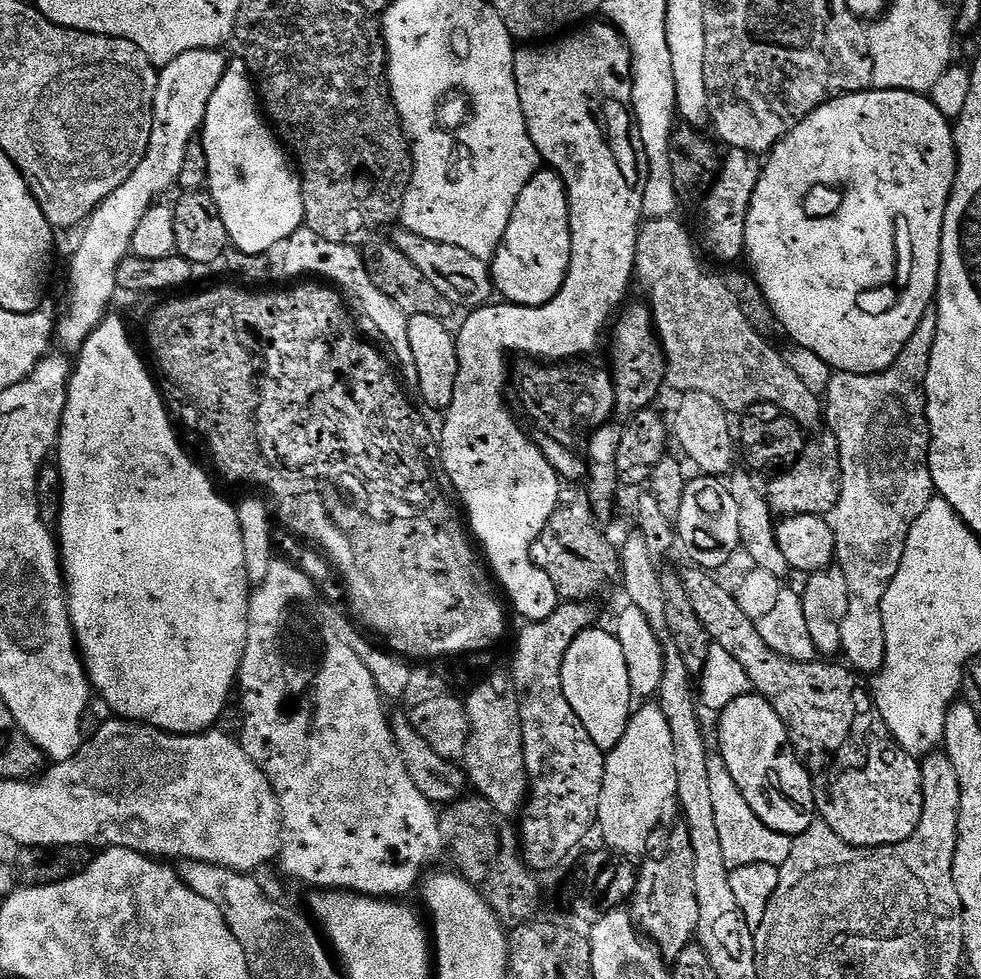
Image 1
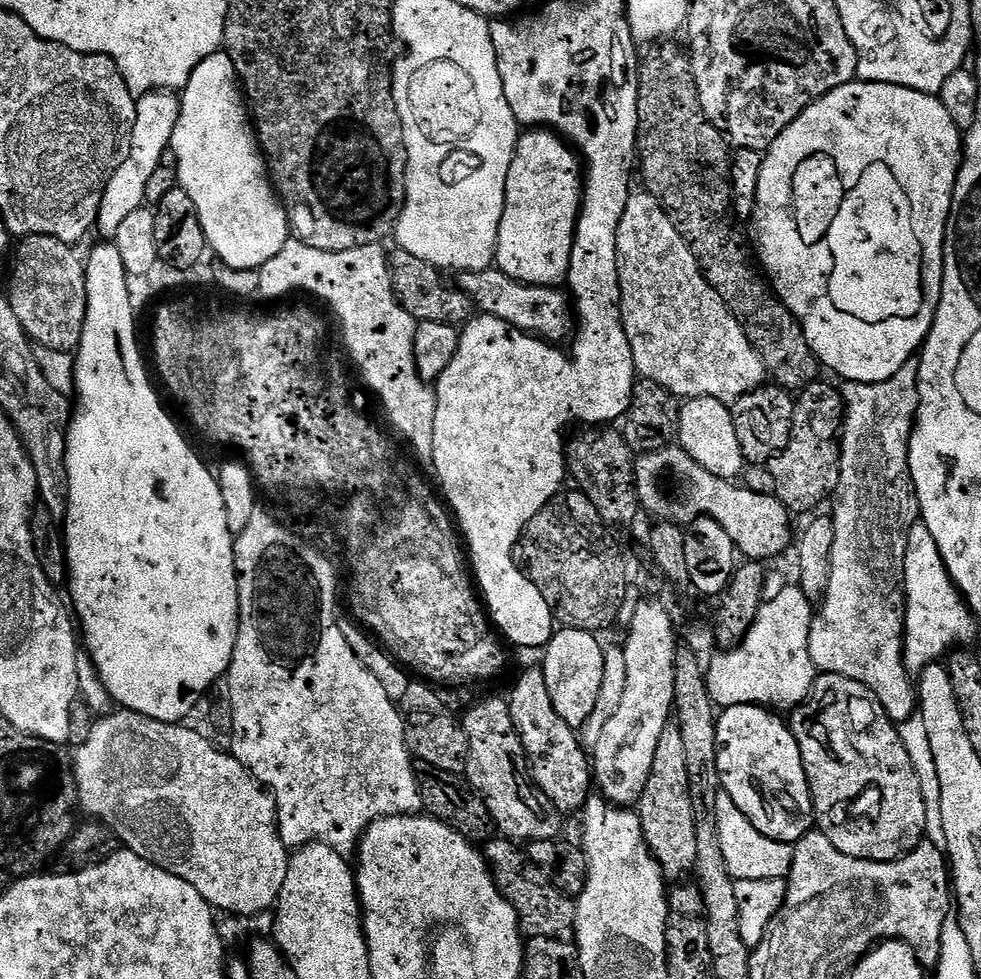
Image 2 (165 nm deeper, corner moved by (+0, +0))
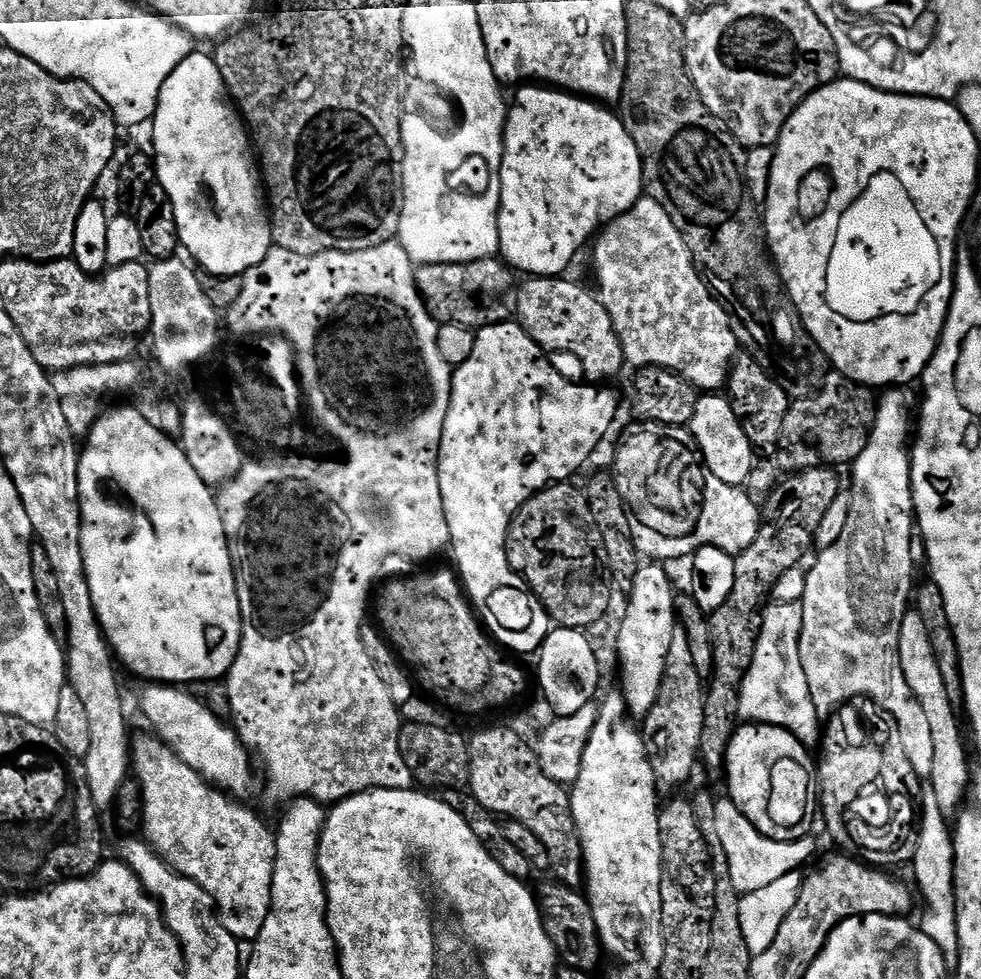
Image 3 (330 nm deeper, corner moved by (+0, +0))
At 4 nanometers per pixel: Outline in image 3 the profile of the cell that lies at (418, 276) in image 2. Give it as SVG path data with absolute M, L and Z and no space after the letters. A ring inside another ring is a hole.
M500 258L461 264L421 264L416 268L416 289L428 313L441 325L457 324L479 330L513 319L518 291L518 280L515 278L513 269Z

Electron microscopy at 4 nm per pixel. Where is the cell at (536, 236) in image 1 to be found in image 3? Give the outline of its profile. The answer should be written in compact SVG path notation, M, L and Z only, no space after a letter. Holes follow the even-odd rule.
M520 86L515 92L504 122L499 255L517 273L526 272L529 277L563 277L584 243L588 239L589 243L609 220L617 220L629 212L645 195L642 158L623 119L608 109L611 107L551 86Z

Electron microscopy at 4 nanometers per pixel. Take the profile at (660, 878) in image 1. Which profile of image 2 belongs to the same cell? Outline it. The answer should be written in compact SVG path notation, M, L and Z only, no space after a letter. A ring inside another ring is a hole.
M670 722L663 730L661 741L658 742L650 778L638 801L638 815L643 826L644 840L663 870L665 879L678 882L689 877L697 862L697 835L694 832L696 819L690 799L686 750L679 725L674 722Z

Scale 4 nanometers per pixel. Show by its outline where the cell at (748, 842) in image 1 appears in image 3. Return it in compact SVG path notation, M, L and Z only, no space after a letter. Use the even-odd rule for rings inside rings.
M724 806L717 807L714 822L718 829L718 842L722 850L726 850L730 882L741 894L762 890L762 886L770 886L770 882L783 878L785 874L803 869L803 864L816 852L815 835L809 834L797 840L771 840L762 835L745 816L728 816Z

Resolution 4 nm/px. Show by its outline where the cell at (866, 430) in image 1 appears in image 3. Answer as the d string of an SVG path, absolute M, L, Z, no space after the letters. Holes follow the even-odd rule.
M892 386L879 397L876 405L876 421L872 427L872 437L868 439L866 450L862 450L860 457L851 465L852 484L856 487L856 492L860 496L852 496L850 500L850 511L846 530L842 530L842 538L834 542L834 546L823 549L819 553L820 557L816 560L816 565L812 569L807 569L805 578L805 594L802 601L802 634L800 635L800 653L802 654L802 670L806 670L806 686L810 686L810 694L814 698L816 712L822 718L831 717L837 708L843 704L855 701L855 696L868 696L874 700L883 713L891 716L899 730L899 736L903 740L903 750L910 764L914 766L917 776L926 780L933 772L934 766L934 741L931 738L931 729L927 720L927 715L923 712L920 702L913 698L913 691L910 690L909 683L906 682L906 674L902 671L902 662L898 654L898 642L902 634L902 618L910 610L910 601L914 596L914 584L912 588L912 567L914 561L910 554L910 546L914 539L914 509L912 506L912 461L910 459L910 436L908 440L908 396L903 387Z

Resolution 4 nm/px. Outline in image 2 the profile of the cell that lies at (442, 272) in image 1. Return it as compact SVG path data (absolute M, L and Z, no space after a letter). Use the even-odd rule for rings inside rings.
M497 268L463 272L459 275L458 286L472 299L473 305L483 315L498 318L518 330L529 332L531 336L540 337L541 340L564 342L560 340L567 341L573 331L574 312L570 307L569 297L559 287L523 284Z

